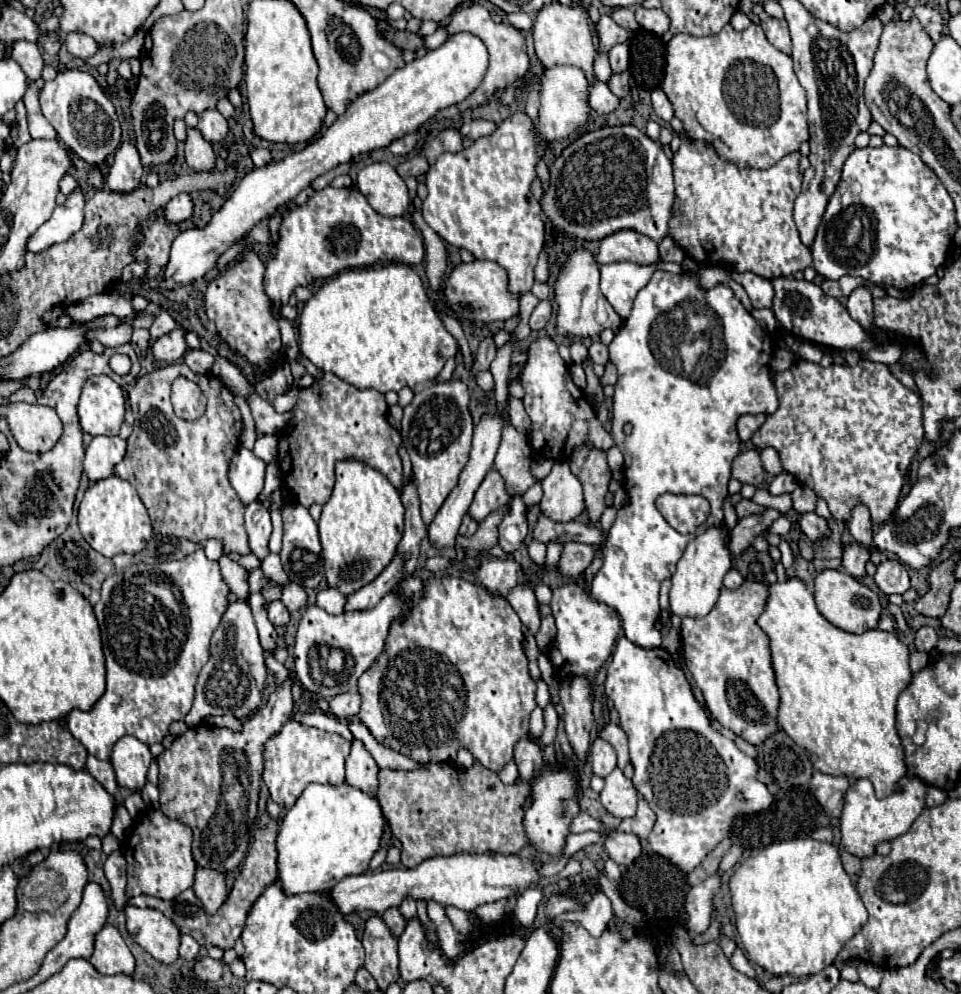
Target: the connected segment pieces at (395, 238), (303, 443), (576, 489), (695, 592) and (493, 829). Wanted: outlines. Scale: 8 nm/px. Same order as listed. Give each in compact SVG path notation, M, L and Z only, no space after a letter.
M326 187L318 193L314 193L306 205L290 209L282 217L282 237L278 237L276 255L266 265L264 291L276 307L282 307L282 305L288 305L288 299L290 299L290 295L294 295L296 287L310 285L318 279L328 279L344 269L372 267L374 263L418 265L422 259L424 259L424 243L410 219L378 215L356 187L346 187L346 189Z
M322 373L314 385L298 389L298 401L292 407L292 417L278 437L279 467L288 489L298 493L294 495L296 501L304 507L310 507L312 503L324 505L334 487L334 463L350 457L362 459L370 467L382 471L400 489L402 465L398 447L402 439L388 423L386 415L388 405L382 393L372 389L360 391L338 379L334 373Z
M556 461L552 473L542 481L544 497L540 501L542 513L550 519L568 523L586 511L582 485L570 471L568 461Z
M716 525L706 529L686 547L686 553L678 561L678 567L672 575L670 589L670 609L680 617L704 617L716 605L722 579L732 569L732 553L730 553L730 535L724 525Z
M520 739L514 748L514 760L518 765L518 779L512 785L500 781L500 777L486 769L480 761L474 761L470 769L462 769L456 763L426 763L412 771L402 769L380 769L378 773L378 801L390 823L392 835L402 843L402 865L416 867L420 861L436 855L454 855L460 851L484 853L518 853L530 841L524 831L524 805L530 799L530 781L544 769L542 753L538 743Z

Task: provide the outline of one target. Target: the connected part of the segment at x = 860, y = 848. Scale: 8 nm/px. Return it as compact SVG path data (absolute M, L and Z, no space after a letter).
M902 777L896 785L896 789L884 797L878 799L874 793L874 787L868 779L858 779L854 785L848 787L844 797L844 809L840 815L840 835L842 845L848 853L862 857L876 855L876 847L882 841L894 841L894 837L900 837L910 829L910 825L916 821L916 817L924 809L924 795L928 791L928 785L920 781L918 777Z

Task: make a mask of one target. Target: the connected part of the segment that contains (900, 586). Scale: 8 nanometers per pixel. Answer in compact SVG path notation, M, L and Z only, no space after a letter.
M884 561L878 565L878 571L874 575L876 585L880 587L880 591L884 591L886 595L892 593L906 593L910 589L910 579L908 579L908 571L900 561Z

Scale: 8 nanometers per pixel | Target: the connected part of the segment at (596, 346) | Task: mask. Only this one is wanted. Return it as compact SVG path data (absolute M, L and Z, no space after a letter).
M594 341L588 351L590 351L592 363L600 363L600 365L606 365L608 363L608 347L602 345L600 341Z

